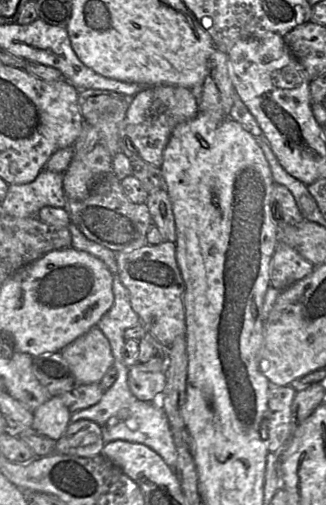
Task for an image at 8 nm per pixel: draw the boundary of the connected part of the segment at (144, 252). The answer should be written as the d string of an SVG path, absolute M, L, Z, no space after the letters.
M163 240L160 244L145 244L131 252L115 252L118 273L121 282L130 293L130 302L133 310L140 317L148 332L163 346L169 348L173 341L186 333L184 292L185 284L176 260L175 242Z

